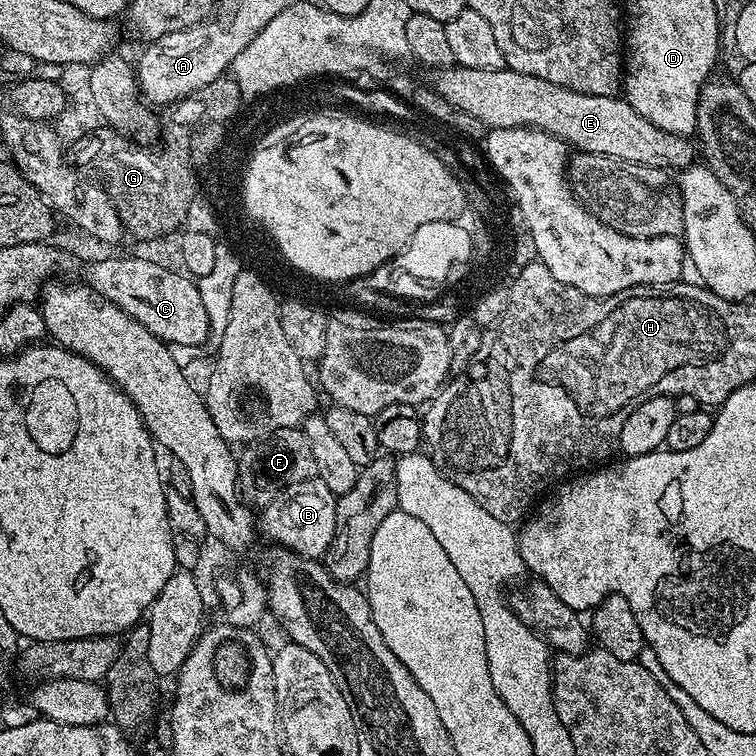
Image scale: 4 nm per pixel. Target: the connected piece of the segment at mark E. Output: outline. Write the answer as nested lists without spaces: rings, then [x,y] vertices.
[[[453,66],[439,69],[435,76],[436,92],[451,105],[478,118],[488,130],[537,128],[557,136],[573,149],[647,168],[683,170],[694,160],[694,148],[688,145],[688,136],[667,132],[652,122],[646,122],[646,118],[633,112],[627,100],[619,95],[583,96],[578,90],[546,82],[546,78],[534,78],[534,74],[516,72],[507,66],[498,70],[470,70]]]

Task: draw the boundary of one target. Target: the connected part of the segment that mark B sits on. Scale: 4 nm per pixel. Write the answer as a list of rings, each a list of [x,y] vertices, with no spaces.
[[[319,478],[303,480],[280,493],[269,504],[263,505],[264,517],[259,517],[259,527],[263,535],[265,532],[272,539],[273,545],[291,549],[300,556],[323,557],[334,538],[336,498],[330,486],[326,486],[326,482]]]

